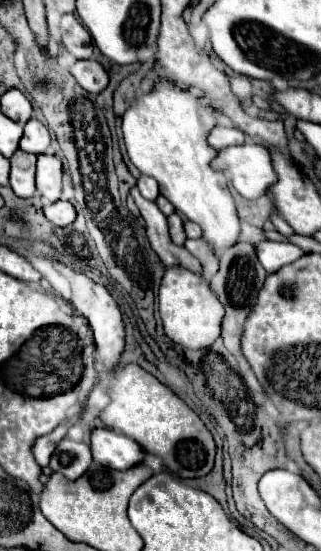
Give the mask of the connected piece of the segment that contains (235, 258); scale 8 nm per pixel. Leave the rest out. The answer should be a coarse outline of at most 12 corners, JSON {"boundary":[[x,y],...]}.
{"boundary":[[250,243],[228,247],[210,279],[226,309],[222,341],[240,351],[266,271]]}

